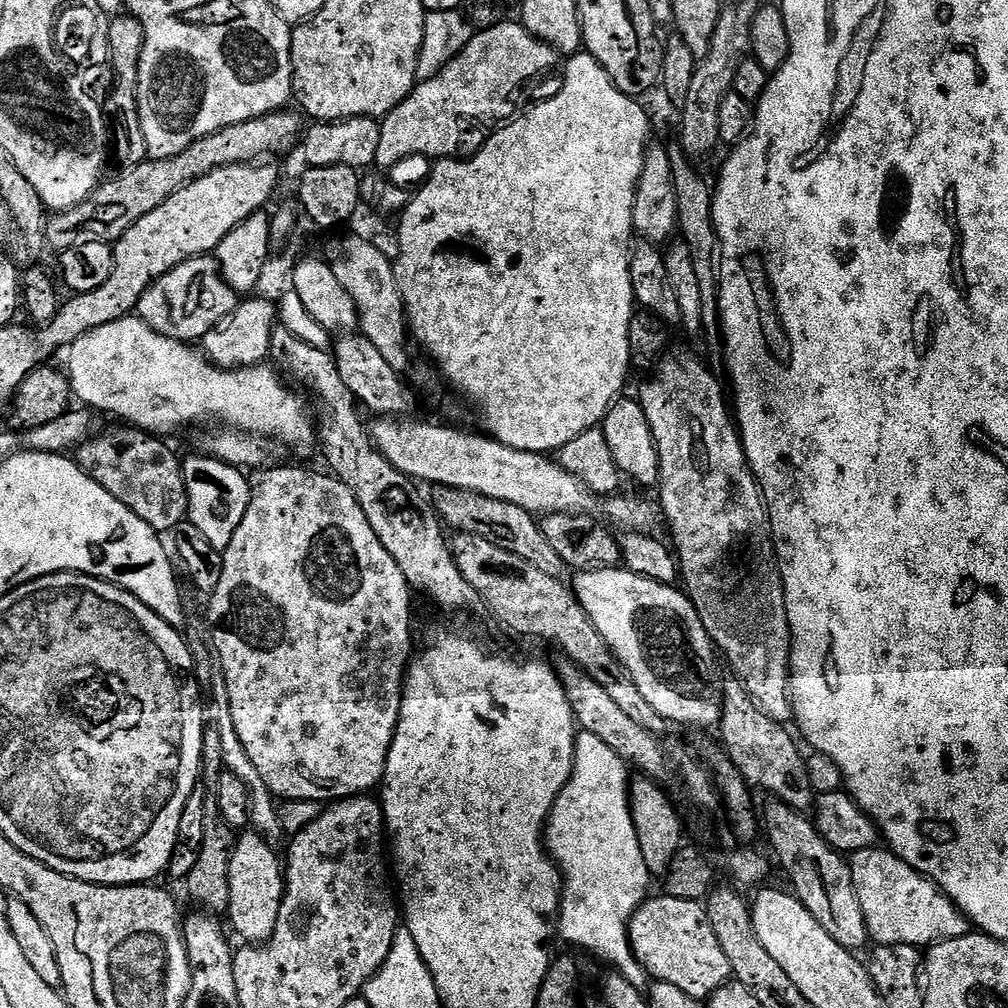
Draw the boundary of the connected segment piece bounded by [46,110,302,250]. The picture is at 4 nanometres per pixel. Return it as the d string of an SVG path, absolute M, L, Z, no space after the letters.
M299 111L268 112L246 122L238 122L234 126L226 126L214 134L206 134L195 140L182 154L153 160L143 160L138 166L123 169L112 181L101 183L92 195L84 199L81 204L67 208L65 212L55 213L47 221L46 240L53 244L56 250L63 250L70 246L82 246L82 242L102 242L112 244L138 222L138 218L146 218L150 210L158 210L166 198L170 198L185 184L192 180L210 174L216 168L231 164L250 164L272 158L275 152L288 152L297 147L302 136Z

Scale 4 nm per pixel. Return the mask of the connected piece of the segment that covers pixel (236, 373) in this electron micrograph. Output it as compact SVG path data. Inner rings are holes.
M125 318L118 322L110 322L106 326L96 328L89 332L87 336L79 336L79 338L71 344L68 356L68 365L66 371L69 380L72 381L72 390L77 401L80 400L81 405L87 406L89 409L95 410L97 413L109 412L112 416L121 416L121 421L127 422L129 425L135 426L143 431L153 434L165 434L164 432L176 432L179 428L184 428L187 424L192 424L195 420L216 420L212 422L223 422L229 428L235 428L237 432L250 432L261 438L267 438L269 441L277 440L280 444L289 444L292 448L297 448L300 452L308 452L311 448L315 449L318 444L318 428L314 423L314 416L308 413L308 408L304 405L304 400L299 396L299 391L291 392L284 383L285 377L281 375L275 367L269 366L267 363L256 364L253 368L219 368L217 364L213 364L203 351L196 352L191 343L175 340L174 338L166 338L160 336L156 331L146 323L145 320L139 318Z

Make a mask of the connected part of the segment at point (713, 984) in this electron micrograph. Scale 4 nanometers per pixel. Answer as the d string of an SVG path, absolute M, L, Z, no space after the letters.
M659 895L645 899L632 915L632 952L653 981L670 982L670 986L678 986L678 990L690 994L690 998L707 1001L733 979L730 961L714 935L714 926L710 926L707 907L698 900Z

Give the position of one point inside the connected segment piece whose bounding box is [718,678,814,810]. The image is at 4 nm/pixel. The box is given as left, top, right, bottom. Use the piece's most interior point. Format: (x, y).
(762, 750)

